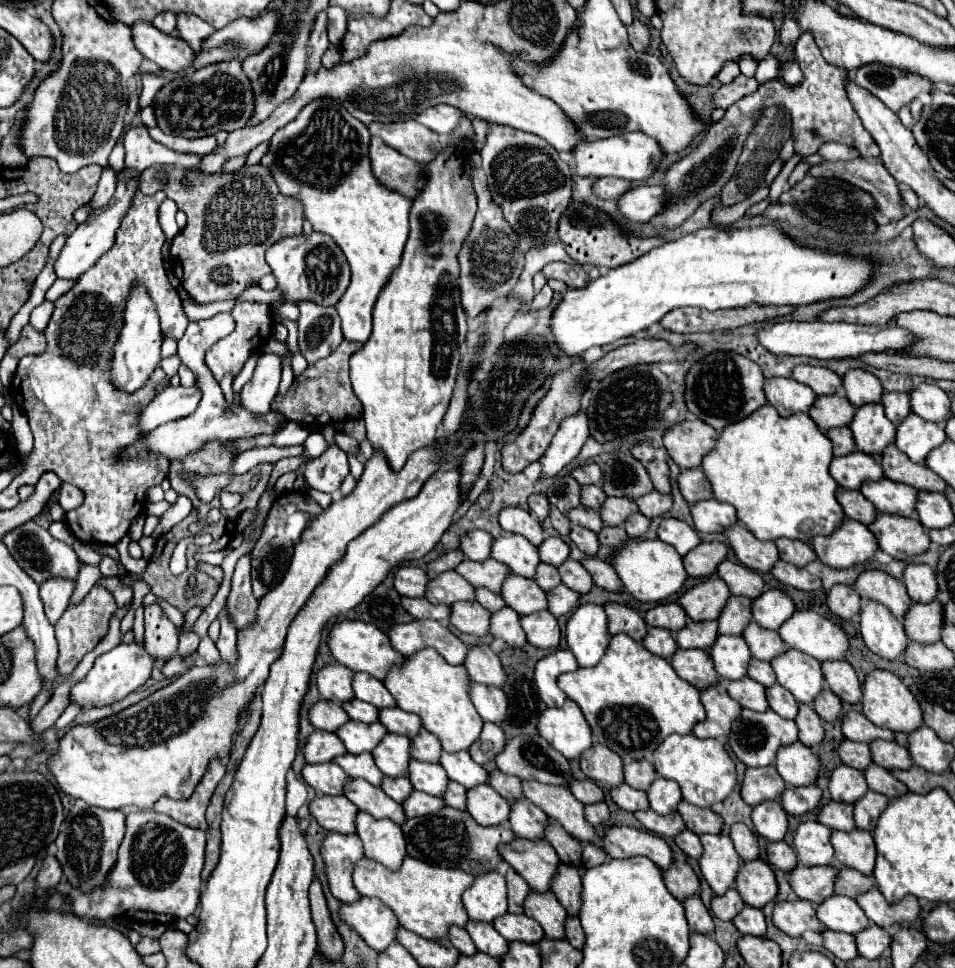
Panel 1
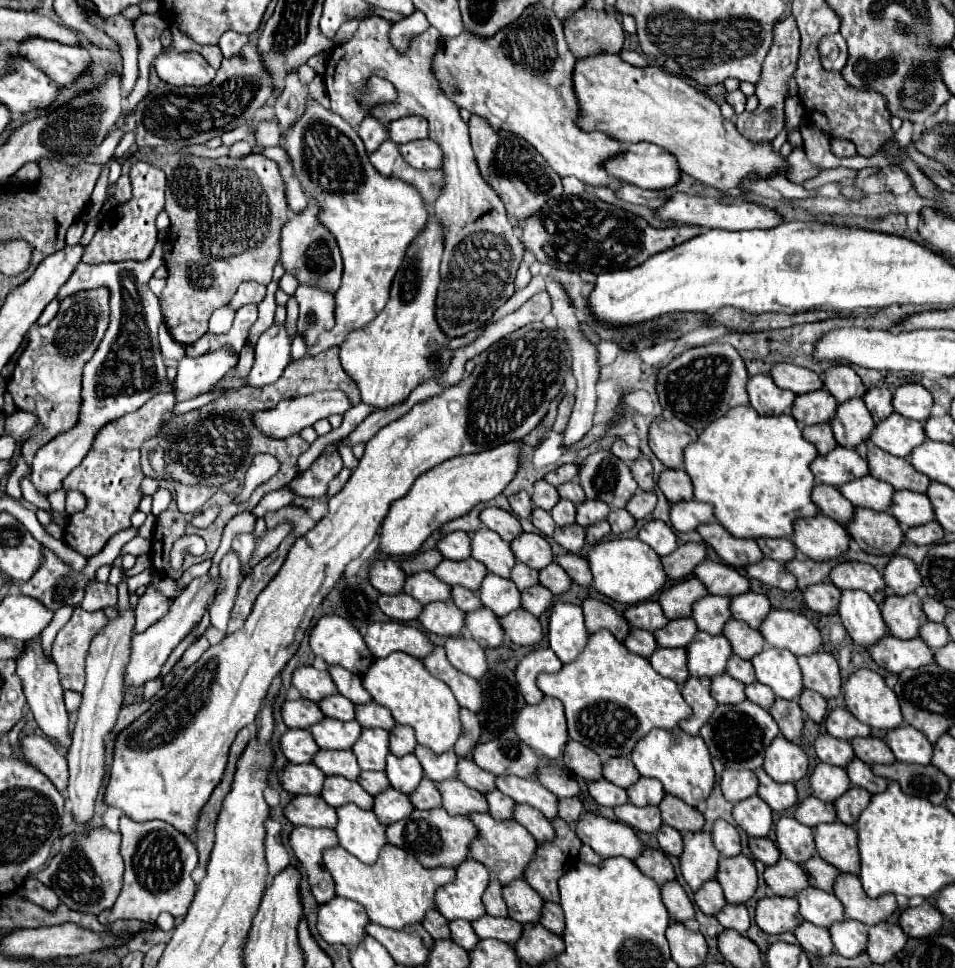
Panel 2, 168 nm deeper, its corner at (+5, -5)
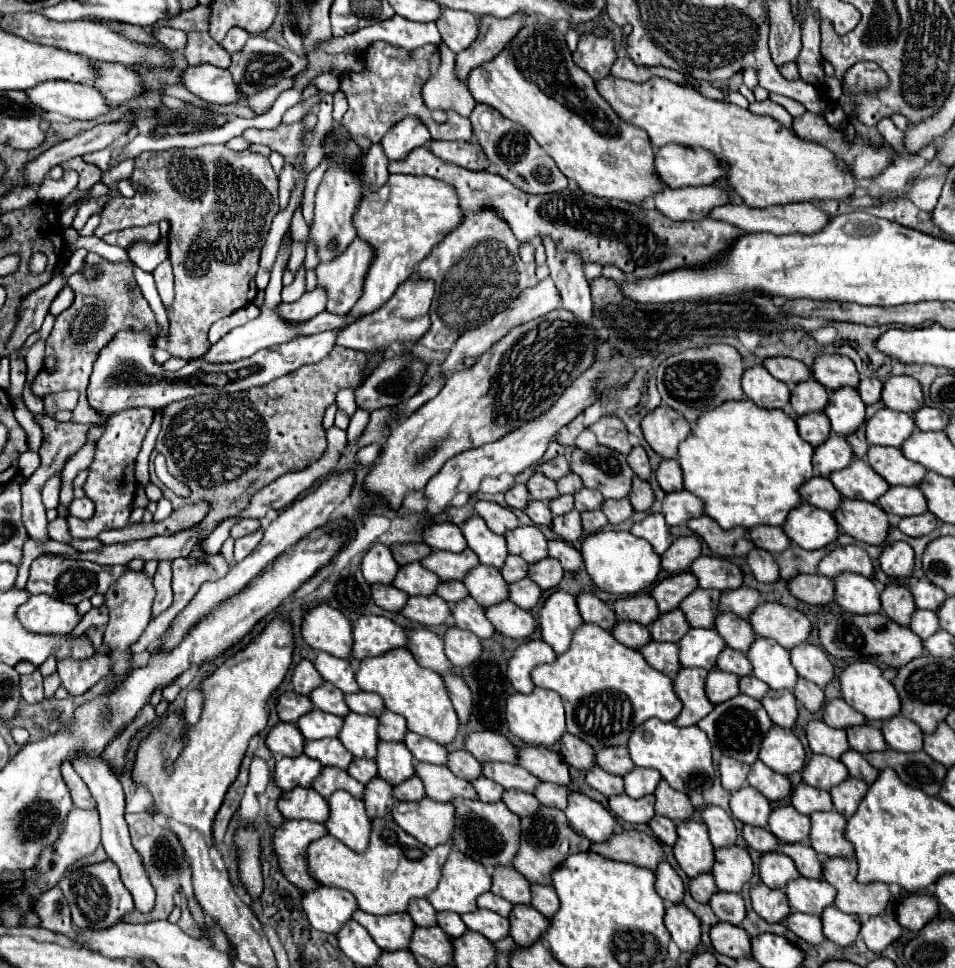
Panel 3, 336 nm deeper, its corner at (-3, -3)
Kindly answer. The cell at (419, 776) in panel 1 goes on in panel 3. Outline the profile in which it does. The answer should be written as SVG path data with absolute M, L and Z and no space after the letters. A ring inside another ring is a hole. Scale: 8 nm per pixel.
M380 741L376 747L376 767L378 777L388 781L390 785L398 785L416 775L412 755L408 753L404 743Z

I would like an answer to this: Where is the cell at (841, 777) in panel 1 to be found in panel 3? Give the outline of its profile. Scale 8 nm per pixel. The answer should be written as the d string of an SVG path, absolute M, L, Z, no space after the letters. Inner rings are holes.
M812 755L802 769L802 779L812 787L828 789L848 779L848 769L844 763L828 755Z

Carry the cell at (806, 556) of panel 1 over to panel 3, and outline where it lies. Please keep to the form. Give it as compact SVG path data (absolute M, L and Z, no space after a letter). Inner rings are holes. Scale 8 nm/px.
M760 525L760 527L752 527L748 531L748 537L752 539L752 543L768 553L782 553L784 549L788 549L790 539L786 537L782 527L772 527L772 525Z

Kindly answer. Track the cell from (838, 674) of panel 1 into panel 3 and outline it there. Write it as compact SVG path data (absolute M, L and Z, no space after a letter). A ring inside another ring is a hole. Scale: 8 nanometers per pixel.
M800 643L800 647L790 649L790 661L796 667L798 675L826 687L828 681L834 677L834 665L830 663L826 651L822 651L816 645Z

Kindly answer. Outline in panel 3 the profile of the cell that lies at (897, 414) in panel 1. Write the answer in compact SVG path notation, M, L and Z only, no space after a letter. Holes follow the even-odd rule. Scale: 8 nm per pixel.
M860 379L858 383L858 393L860 393L860 399L864 403L878 403L880 401L880 393L882 393L882 383L878 379Z

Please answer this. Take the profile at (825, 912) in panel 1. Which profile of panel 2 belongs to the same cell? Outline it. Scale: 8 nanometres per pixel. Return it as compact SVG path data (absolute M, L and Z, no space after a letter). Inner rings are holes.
M808 887L798 897L800 915L824 929L830 929L836 921L846 921L844 907L832 893L824 893L816 887Z

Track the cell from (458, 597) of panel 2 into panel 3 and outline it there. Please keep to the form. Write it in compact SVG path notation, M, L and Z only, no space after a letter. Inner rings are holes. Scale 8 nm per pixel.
M440 581L440 587L436 587L436 595L440 595L448 603L458 603L460 599L468 597L468 591L464 589L462 581Z

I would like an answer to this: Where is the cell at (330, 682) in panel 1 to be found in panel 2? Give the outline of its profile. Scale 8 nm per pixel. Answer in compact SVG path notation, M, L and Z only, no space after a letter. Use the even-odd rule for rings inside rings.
M300 667L292 675L292 685L300 691L304 699L320 703L326 695L336 695L338 689L332 685L332 677L328 669L318 671L314 667Z

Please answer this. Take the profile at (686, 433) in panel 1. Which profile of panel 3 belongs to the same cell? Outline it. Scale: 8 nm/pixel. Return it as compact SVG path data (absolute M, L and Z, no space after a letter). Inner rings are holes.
M664 405L650 411L642 419L640 427L648 445L662 459L676 457L680 441L684 441L690 433L690 423L678 411L672 411L670 407L664 407Z

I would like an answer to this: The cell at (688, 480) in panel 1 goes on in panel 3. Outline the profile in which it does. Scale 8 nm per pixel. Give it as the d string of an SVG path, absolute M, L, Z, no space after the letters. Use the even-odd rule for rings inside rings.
M662 459L658 469L656 469L656 481L662 487L662 491L680 491L682 485L682 475L680 475L680 465L676 459Z

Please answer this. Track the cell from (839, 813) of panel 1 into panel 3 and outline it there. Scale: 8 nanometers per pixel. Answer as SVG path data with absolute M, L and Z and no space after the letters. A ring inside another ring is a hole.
M806 783L796 785L790 799L792 799L792 807L804 815L812 815L814 811L832 811L834 809L828 791L810 787Z

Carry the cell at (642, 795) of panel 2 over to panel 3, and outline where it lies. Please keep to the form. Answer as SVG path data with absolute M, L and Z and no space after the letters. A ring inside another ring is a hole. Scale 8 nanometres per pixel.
M634 767L630 773L626 773L624 777L624 791L638 799L644 795L654 793L658 781L662 779L662 775L656 769L642 769L642 767Z

